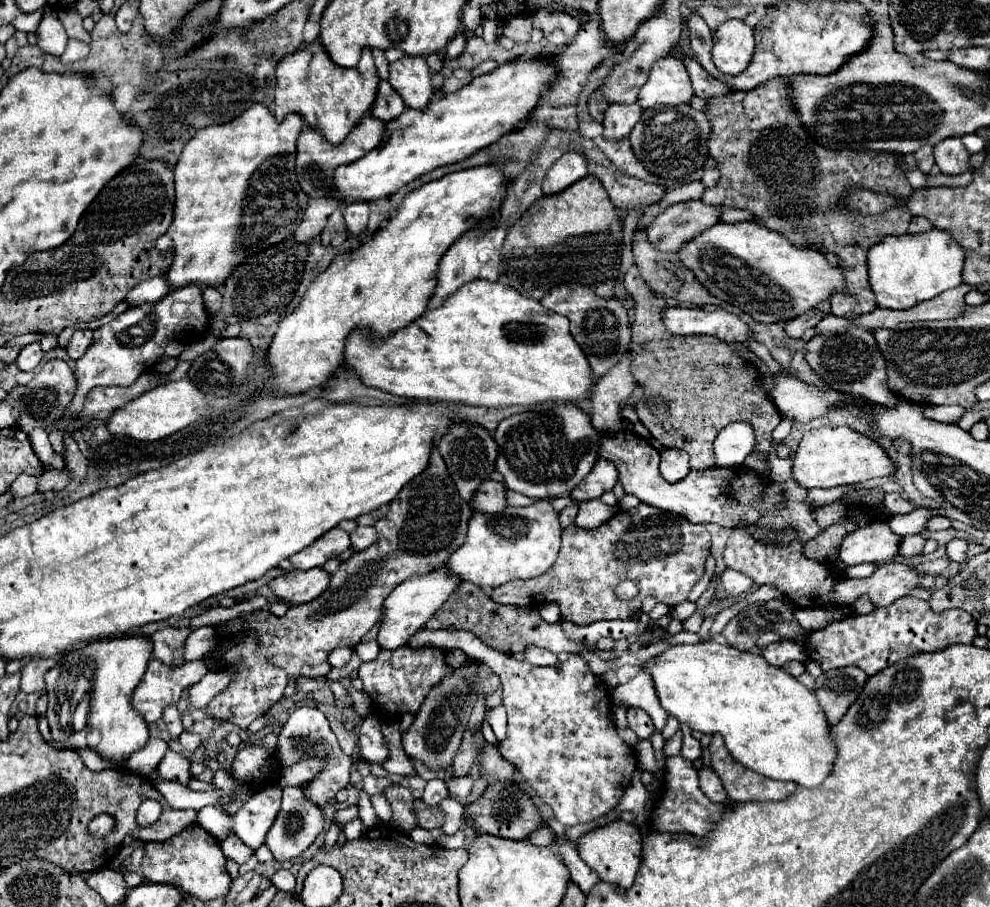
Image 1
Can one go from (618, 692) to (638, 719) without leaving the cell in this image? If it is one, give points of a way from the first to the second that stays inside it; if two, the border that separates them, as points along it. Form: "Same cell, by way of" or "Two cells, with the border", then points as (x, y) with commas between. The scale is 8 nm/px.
Two cells, with the border (627, 708), (634, 707), (645, 710), (650, 715), (651, 721), (654, 723), (655, 726), (655, 730)

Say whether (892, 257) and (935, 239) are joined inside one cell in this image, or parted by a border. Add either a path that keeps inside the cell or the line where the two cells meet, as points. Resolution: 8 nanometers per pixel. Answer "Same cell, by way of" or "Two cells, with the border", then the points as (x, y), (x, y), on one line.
Same cell, by way of (922, 262)

